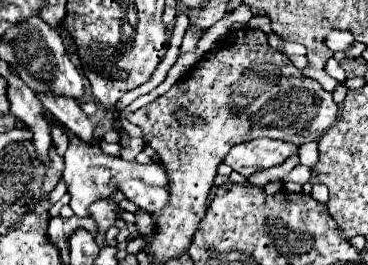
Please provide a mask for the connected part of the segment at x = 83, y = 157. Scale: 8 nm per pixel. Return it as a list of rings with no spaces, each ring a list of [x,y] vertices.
[[[77,136],[69,138],[69,148],[63,156],[65,160],[65,172],[63,172],[63,180],[69,188],[69,196],[71,196],[71,208],[75,212],[75,216],[91,216],[89,214],[89,206],[95,200],[101,198],[111,198],[117,192],[119,182],[123,180],[133,180],[139,178],[141,182],[145,182],[147,186],[167,186],[167,176],[165,176],[165,168],[163,164],[137,164],[137,162],[127,162],[123,158],[117,156],[107,156],[103,154],[103,150],[99,148],[99,144],[87,144],[83,140],[79,140]]]

